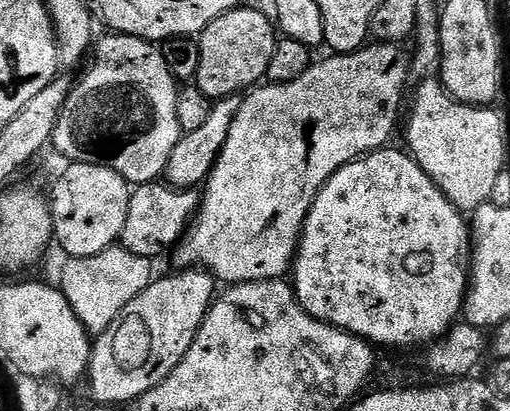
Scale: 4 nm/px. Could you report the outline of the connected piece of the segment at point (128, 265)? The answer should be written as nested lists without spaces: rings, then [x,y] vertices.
[[[121,244],[110,246],[105,252],[97,252],[97,256],[67,258],[64,263],[57,285],[65,300],[69,300],[69,308],[73,308],[77,320],[81,320],[91,336],[105,333],[129,302],[141,295],[153,281],[152,259],[133,256],[133,252]]]

